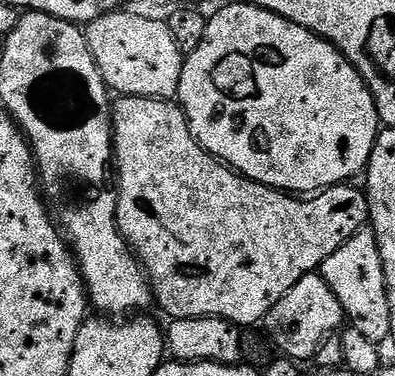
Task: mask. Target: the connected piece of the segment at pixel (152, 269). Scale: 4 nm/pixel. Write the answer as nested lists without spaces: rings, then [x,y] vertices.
[[[125,95],[114,100],[111,109],[111,142],[113,144],[113,167],[119,170],[119,187],[115,200],[115,220],[119,232],[123,234],[127,246],[135,252],[152,288],[153,299],[161,310],[171,319],[192,319],[193,317],[213,317],[227,319],[240,329],[251,327],[254,323],[262,324],[267,318],[269,309],[301,281],[301,277],[318,272],[323,262],[330,255],[337,253],[353,233],[364,230],[368,226],[367,196],[364,192],[353,189],[349,185],[326,187],[325,190],[312,194],[310,197],[296,197],[286,191],[276,191],[274,187],[266,187],[257,181],[245,178],[238,171],[232,171],[226,163],[219,162],[209,154],[195,139],[191,126],[187,124],[187,114],[183,112],[178,102],[169,99],[150,99]]]

